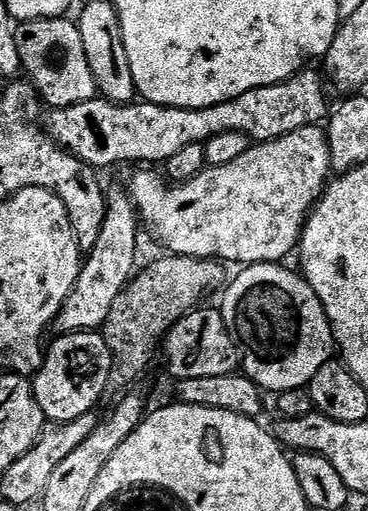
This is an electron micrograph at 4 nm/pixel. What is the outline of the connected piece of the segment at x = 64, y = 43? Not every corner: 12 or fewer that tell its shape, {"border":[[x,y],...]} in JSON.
{"border":[[66,16],[16,27],[22,72],[51,109],[99,95]]}

